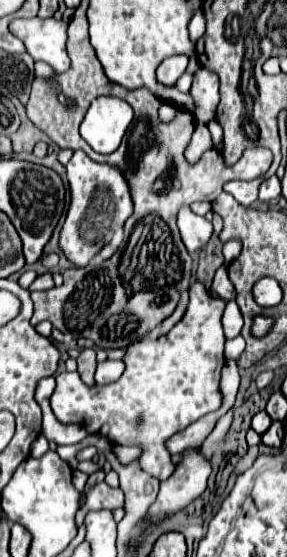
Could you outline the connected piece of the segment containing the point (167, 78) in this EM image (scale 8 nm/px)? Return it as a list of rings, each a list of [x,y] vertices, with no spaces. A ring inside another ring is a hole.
[[[169,56],[157,68],[157,82],[163,86],[175,86],[185,68],[187,68],[187,56]]]

